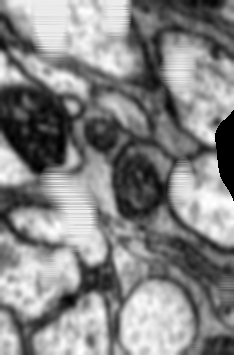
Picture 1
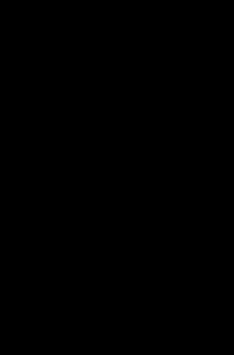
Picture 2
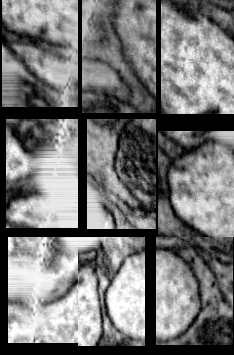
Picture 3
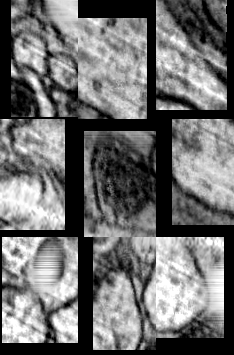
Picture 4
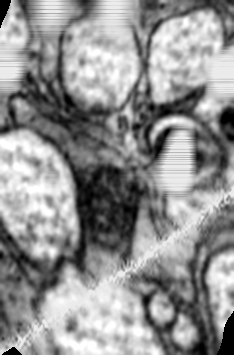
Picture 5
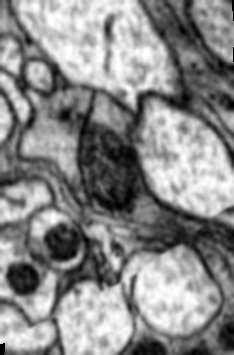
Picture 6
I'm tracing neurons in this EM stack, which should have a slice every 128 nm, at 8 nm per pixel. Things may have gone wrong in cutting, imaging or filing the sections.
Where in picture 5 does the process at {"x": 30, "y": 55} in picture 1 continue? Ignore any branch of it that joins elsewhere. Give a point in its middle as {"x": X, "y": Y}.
{"x": 185, "y": 333}

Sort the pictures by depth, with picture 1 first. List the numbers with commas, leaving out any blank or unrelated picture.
1, 3, 4, 6, 5

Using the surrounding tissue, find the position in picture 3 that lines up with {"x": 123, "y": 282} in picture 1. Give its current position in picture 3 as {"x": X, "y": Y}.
{"x": 112, "y": 265}

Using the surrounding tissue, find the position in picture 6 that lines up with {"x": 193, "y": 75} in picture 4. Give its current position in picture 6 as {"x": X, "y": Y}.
{"x": 199, "y": 92}

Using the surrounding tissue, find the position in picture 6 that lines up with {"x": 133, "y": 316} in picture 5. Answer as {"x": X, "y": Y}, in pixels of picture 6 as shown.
{"x": 52, "y": 50}

